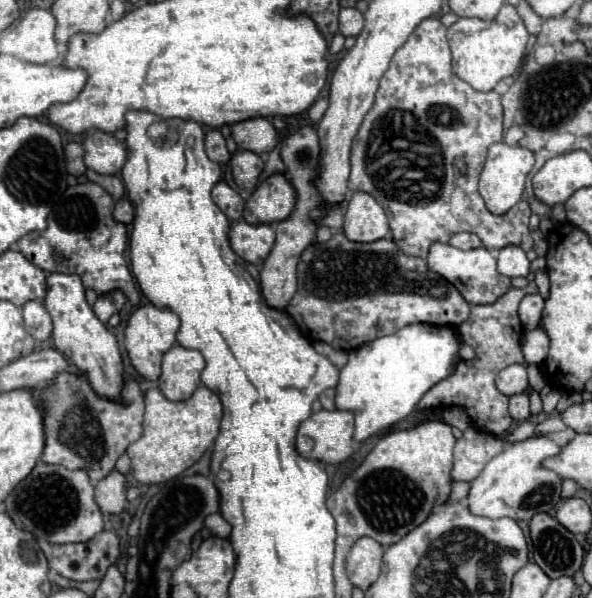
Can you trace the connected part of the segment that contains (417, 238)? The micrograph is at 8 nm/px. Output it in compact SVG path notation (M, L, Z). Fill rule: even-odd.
M426 18L410 34L408 42L402 48L396 50L396 54L392 56L390 68L386 70L386 74L380 80L380 88L376 92L376 102L374 102L372 110L364 116L364 122L362 122L362 126L360 126L356 138L354 138L354 144L352 144L352 158L350 158L350 162L352 162L352 174L350 174L350 180L348 180L348 188L354 190L354 192L368 192L370 196L374 196L374 200L378 204L382 204L382 208L386 210L386 216L390 220L392 238L394 238L396 246L402 252L406 252L408 256L426 258L430 244L434 244L434 242L448 242L450 236L452 234L458 234L458 232L474 232L488 250L502 250L502 248L514 244L514 246L520 246L522 250L528 252L532 248L532 236L530 236L530 230L528 230L528 218L530 218L532 212L530 212L528 202L522 200L514 208L510 208L504 216L494 216L484 206L484 200L482 200L482 196L480 196L478 191L480 170L482 170L482 164L486 160L486 150L488 150L490 144L500 142L500 140L502 140L502 106L500 106L500 94L496 90L478 92L478 90L474 90L470 84L466 84L464 80L460 80L452 72L452 54L450 54L450 46L448 46L448 40L446 40L446 26L440 22L440 18Z

